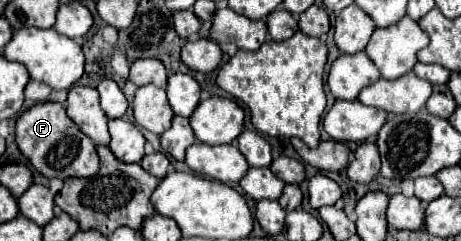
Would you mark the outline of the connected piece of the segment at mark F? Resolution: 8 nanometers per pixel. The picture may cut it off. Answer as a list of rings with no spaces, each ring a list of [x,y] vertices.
[[[58,102],[34,104],[16,122],[16,144],[30,164],[46,178],[86,178],[98,174],[98,154],[94,142],[68,118]]]

